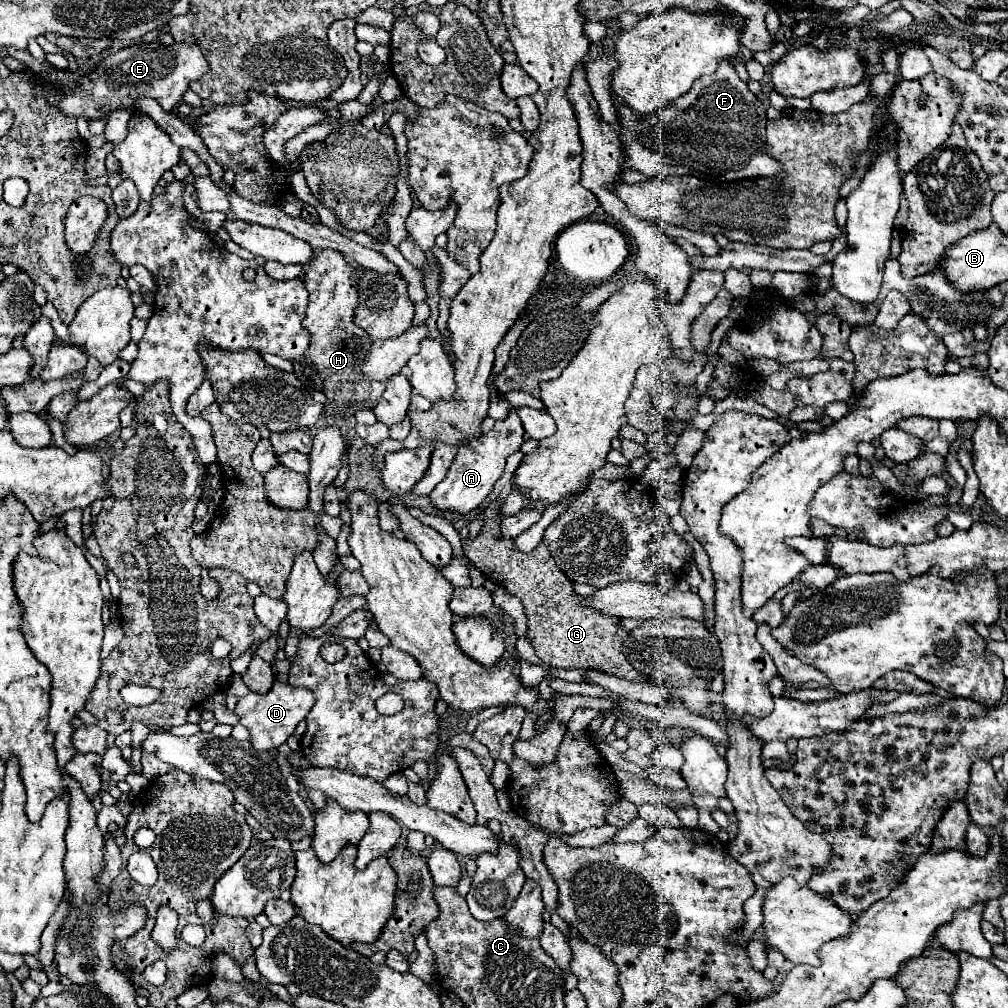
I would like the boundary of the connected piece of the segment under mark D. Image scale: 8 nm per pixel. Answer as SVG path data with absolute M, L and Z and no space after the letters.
M276 680L274 686L270 688L270 692L266 692L266 694L250 692L248 696L240 698L234 708L234 714L238 714L240 722L248 728L248 732L252 736L252 746L256 750L266 752L270 748L278 748L280 744L284 744L288 740L290 734L294 734L298 722L302 722L306 718L312 704L314 704L314 696L310 690L294 688L290 684Z

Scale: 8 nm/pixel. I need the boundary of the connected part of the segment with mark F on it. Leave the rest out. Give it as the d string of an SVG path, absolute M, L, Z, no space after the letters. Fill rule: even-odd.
M722 60L718 70L710 76L702 76L696 80L688 94L680 96L654 116L636 116L632 108L624 108L624 104L616 104L616 96L612 96L618 120L620 120L620 140L624 152L624 168L638 170L648 178L668 178L668 176L698 176L702 180L712 182L732 182L740 178L754 176L778 176L780 164L766 154L766 110L760 100L748 90L748 86L738 78L734 66L728 60Z

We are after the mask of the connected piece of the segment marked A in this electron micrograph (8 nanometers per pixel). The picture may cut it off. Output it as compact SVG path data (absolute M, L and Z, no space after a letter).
M510 408L506 420L496 420L496 424L492 426L490 432L472 440L472 444L462 444L458 448L458 454L456 454L446 478L430 492L432 504L438 510L454 510L460 514L468 514L474 508L478 508L482 504L482 500L494 490L494 484L498 482L498 478L504 474L506 458L512 452L520 450L522 442L524 442L524 426L518 420L516 408Z

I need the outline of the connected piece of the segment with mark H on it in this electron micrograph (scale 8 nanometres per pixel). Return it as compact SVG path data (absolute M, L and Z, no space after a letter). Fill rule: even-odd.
M320 250L308 264L304 276L306 288L310 292L310 302L302 324L312 334L312 344L306 356L316 366L324 382L324 394L328 396L328 400L334 400L338 404L376 404L384 392L382 382L364 380L364 372L360 372L360 366L364 364L364 360L368 360L368 348L372 346L368 334L354 322L354 308L358 304L358 280L366 270L368 268L364 266L354 268L338 250Z

